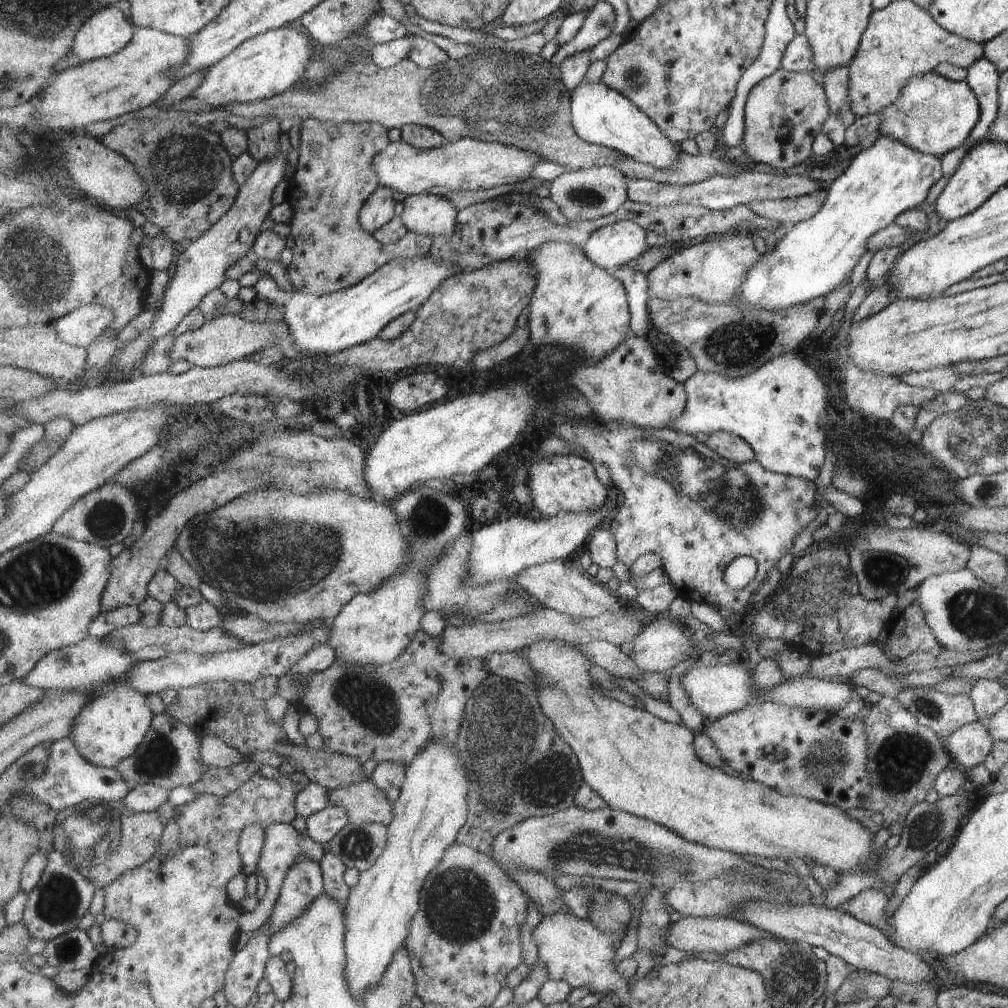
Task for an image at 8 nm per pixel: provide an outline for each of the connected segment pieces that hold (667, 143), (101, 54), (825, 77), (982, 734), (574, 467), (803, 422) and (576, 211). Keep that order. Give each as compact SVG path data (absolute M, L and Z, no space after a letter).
M582 83L573 94L571 105L575 129L584 140L612 147L660 169L670 170L680 162L683 153L680 143L674 142L632 99L606 83Z
M116 7L93 15L78 33L74 55L80 62L102 60L124 50L135 37L136 26Z
M846 65L823 72L819 75L829 104L828 118L822 124L822 132L836 148L845 144L846 129L856 120L849 107L849 70Z
M980 720L962 725L942 741L952 762L965 772L982 764L994 744L993 736Z
M576 453L553 455L539 458L527 467L526 486L533 504L546 517L557 517L564 511L583 513L599 509L607 504L608 488L600 482L591 460Z
M800 351L773 358L754 373L730 378L723 374L705 373L700 370L685 382L689 394L688 408L675 428L686 434L714 434L724 431L739 436L754 451L755 460L774 474L798 477L807 481L816 480L824 464L825 430L828 388L820 376L800 356Z
M618 167L577 169L564 173L550 184L553 200L570 222L593 221L618 212L631 199L631 178Z

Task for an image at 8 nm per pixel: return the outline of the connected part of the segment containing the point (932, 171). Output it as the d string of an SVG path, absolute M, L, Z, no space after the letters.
M878 137L867 150L862 150L850 166L835 178L826 191L820 210L807 221L788 227L785 236L771 251L766 251L747 274L739 290L739 302L762 310L782 310L824 297L844 283L869 250L868 241L879 230L890 226L905 210L921 207L932 185L942 177L939 157L922 154L890 137Z

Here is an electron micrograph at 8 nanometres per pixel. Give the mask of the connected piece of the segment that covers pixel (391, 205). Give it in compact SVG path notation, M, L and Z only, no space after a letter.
M381 186L361 210L361 222L369 233L375 234L396 218L396 203L391 188Z

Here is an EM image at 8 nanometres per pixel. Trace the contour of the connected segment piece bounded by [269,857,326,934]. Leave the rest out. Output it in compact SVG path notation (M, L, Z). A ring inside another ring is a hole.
M308 857L298 859L288 873L274 914L270 916L272 934L293 920L302 918L308 907L324 892L323 864Z

